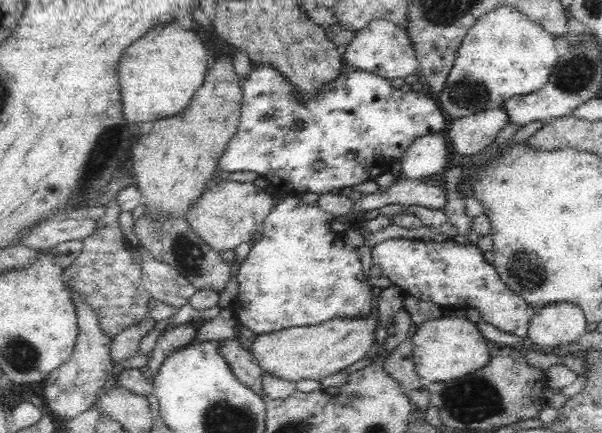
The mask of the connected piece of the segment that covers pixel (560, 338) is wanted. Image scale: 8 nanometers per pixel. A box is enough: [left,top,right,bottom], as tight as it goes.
[528,302,586,348]

